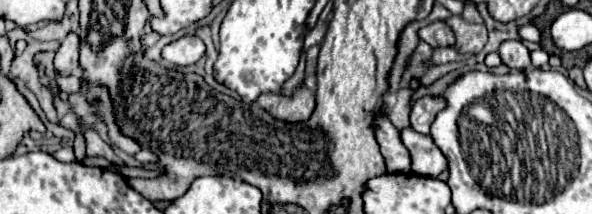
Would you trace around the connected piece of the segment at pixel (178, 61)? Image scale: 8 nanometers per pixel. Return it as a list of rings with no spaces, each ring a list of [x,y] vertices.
[[[184,35],[184,37],[168,43],[162,49],[162,59],[170,61],[174,65],[186,67],[186,65],[194,65],[204,55],[204,51],[206,51],[206,47],[200,37]]]

